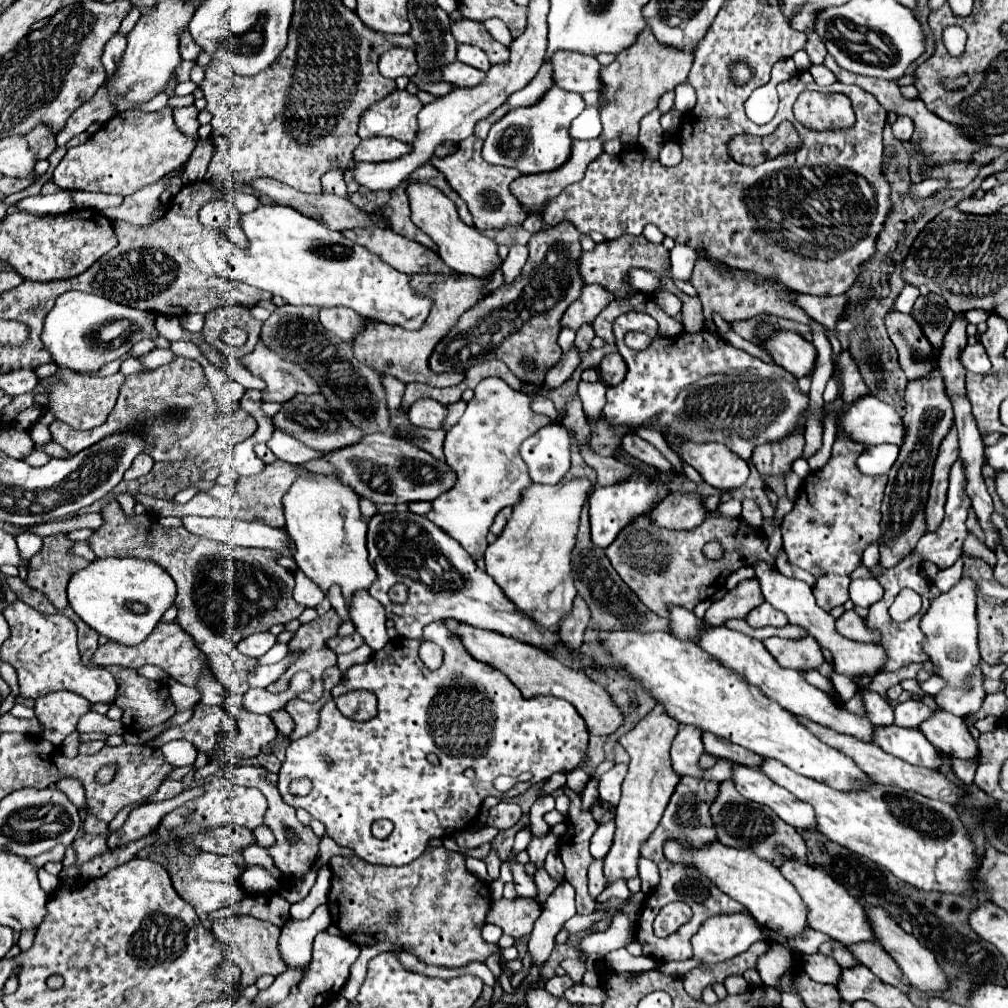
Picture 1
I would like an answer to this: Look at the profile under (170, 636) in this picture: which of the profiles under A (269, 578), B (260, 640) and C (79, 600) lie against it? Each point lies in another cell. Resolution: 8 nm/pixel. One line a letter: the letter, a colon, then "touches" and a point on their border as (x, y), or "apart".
A: touches (194, 643)
B: apart
C: touches (139, 642)

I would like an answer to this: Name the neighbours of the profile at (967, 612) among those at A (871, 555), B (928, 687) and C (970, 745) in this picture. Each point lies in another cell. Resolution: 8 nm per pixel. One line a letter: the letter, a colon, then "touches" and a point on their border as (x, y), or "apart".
A: apart
B: touches (944, 682)
C: touches (952, 714)

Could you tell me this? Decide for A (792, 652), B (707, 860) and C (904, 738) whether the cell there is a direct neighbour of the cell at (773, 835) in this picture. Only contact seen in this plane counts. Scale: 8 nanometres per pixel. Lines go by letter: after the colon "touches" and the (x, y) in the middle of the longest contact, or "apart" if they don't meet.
A: apart
B: touches (748, 850)
C: apart

